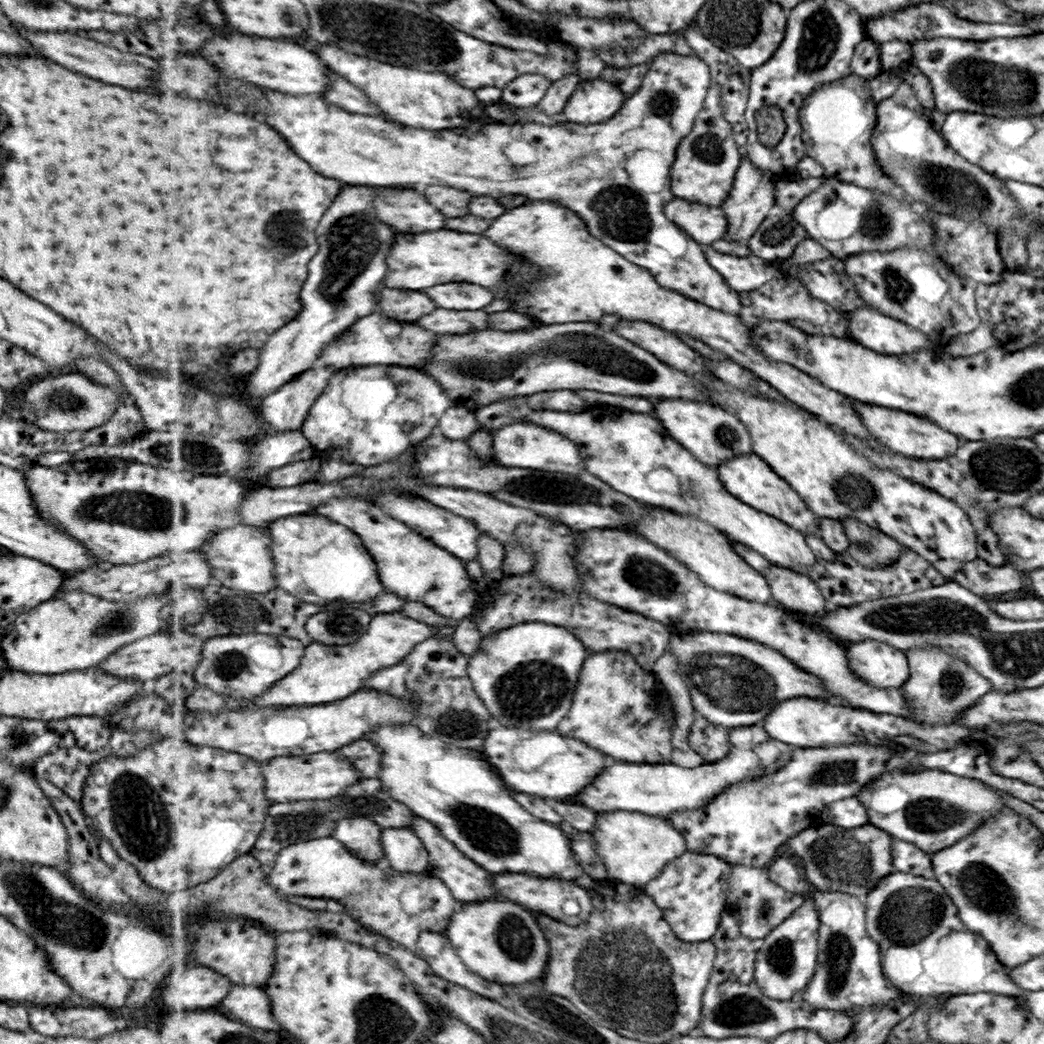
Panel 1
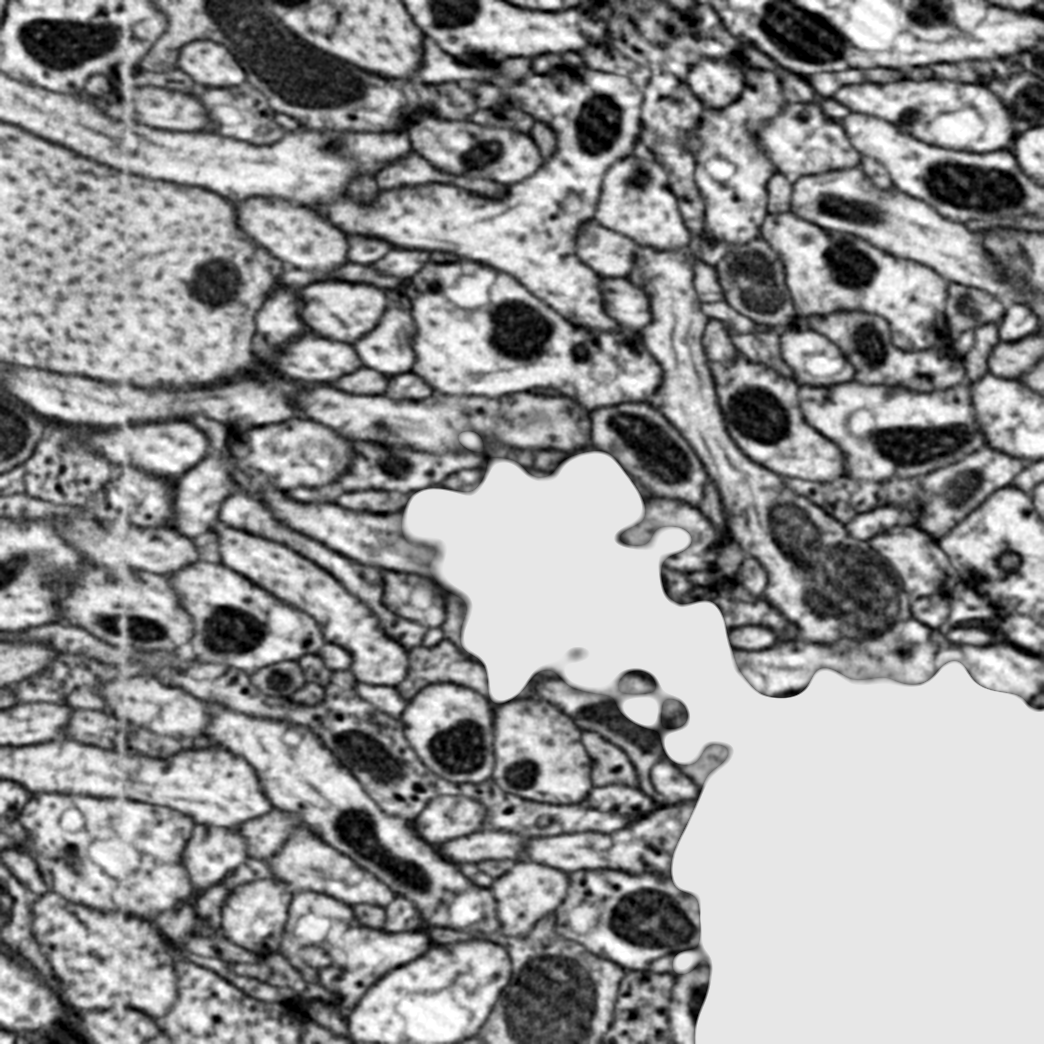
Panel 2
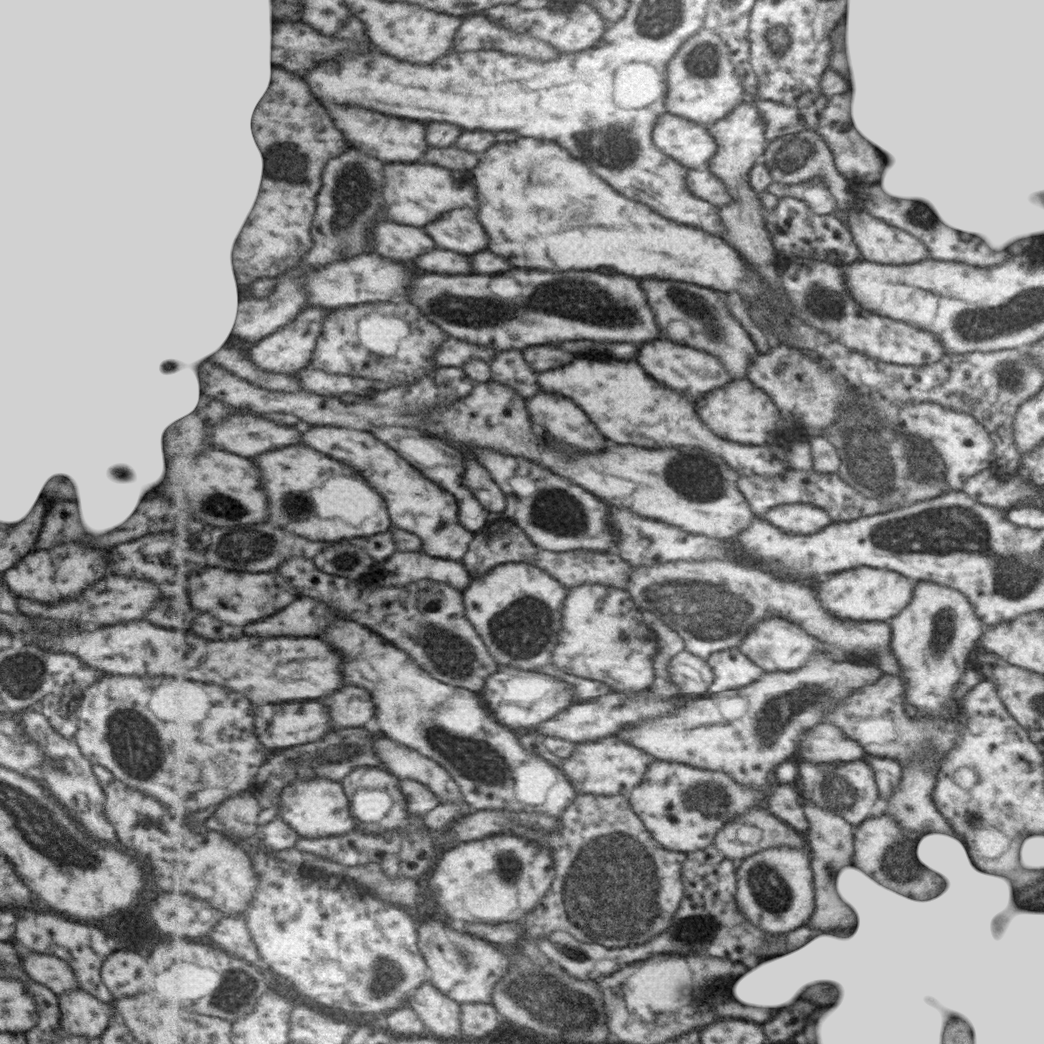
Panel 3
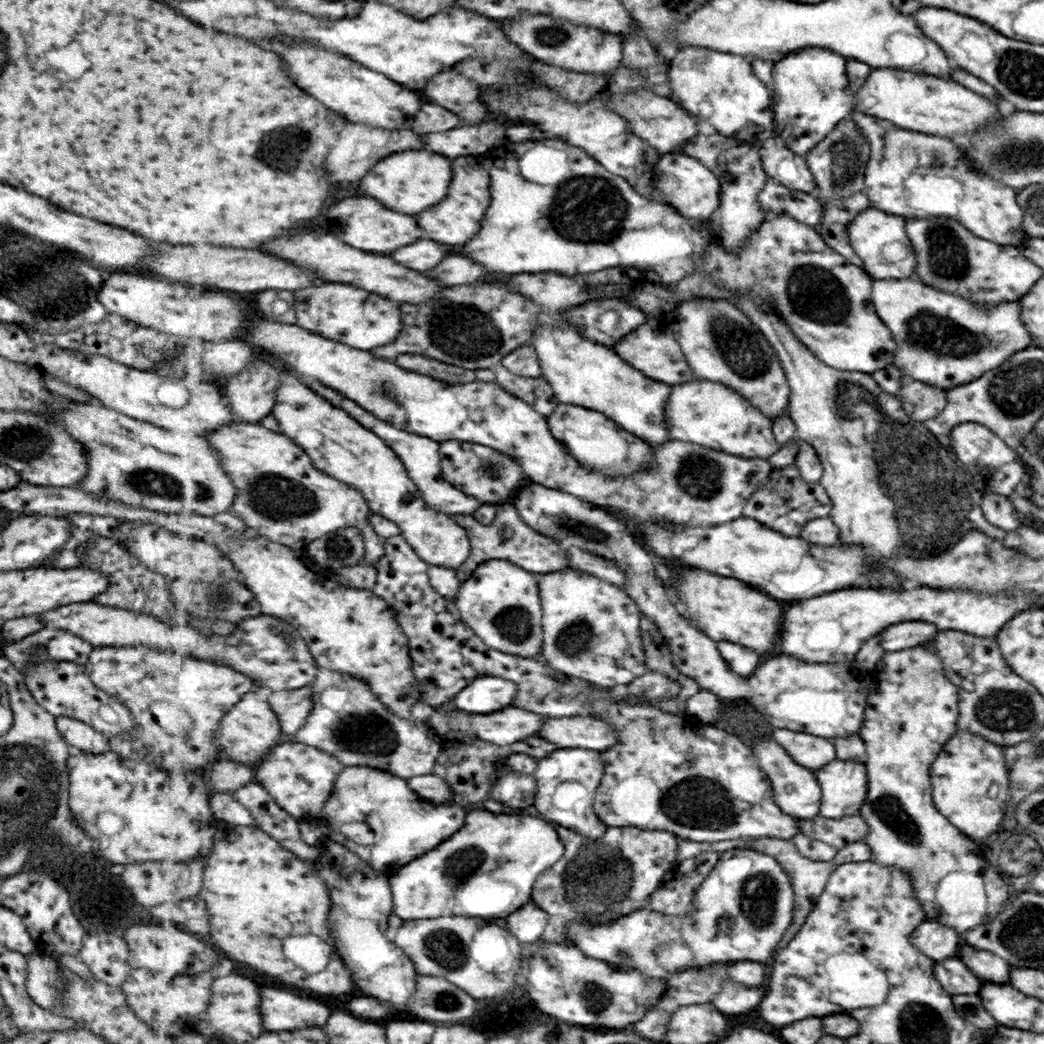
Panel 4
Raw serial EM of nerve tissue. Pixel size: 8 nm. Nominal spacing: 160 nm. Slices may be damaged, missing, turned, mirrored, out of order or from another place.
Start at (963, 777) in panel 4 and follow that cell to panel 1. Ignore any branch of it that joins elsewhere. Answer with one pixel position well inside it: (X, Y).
(1000, 878)

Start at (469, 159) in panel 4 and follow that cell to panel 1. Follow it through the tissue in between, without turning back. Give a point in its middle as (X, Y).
(463, 297)

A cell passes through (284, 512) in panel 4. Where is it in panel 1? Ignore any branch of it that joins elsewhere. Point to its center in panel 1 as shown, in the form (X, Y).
(320, 562)

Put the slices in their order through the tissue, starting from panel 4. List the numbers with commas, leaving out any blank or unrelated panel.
4, 2, 3, 1

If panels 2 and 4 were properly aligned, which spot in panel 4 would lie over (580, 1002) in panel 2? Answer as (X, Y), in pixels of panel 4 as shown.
(629, 882)

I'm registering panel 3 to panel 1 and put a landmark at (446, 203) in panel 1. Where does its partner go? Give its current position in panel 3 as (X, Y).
(450, 134)

